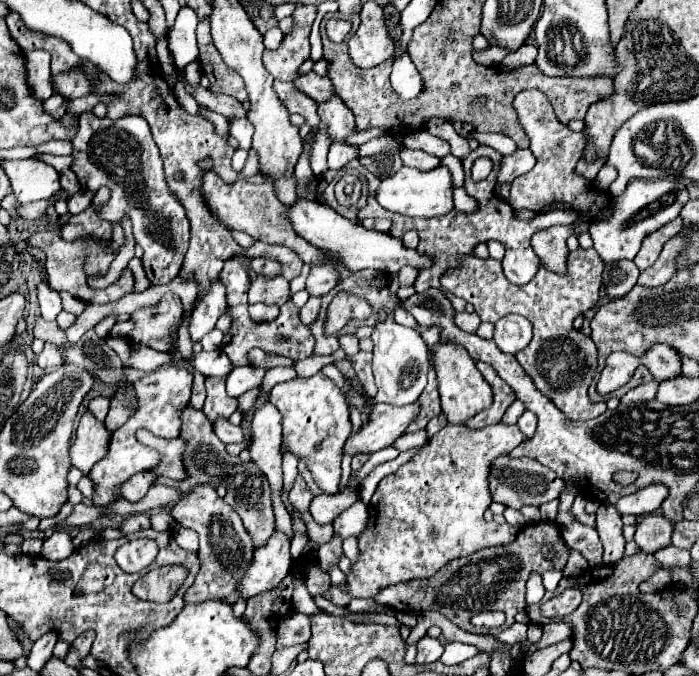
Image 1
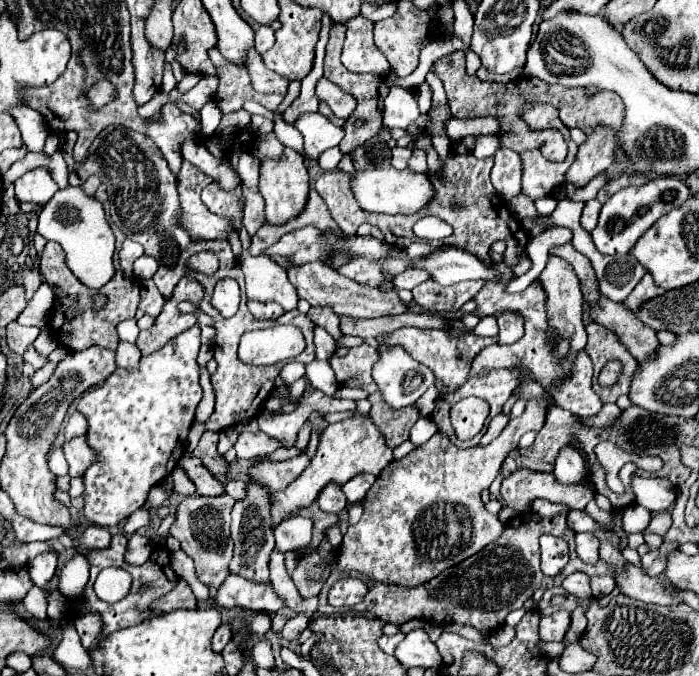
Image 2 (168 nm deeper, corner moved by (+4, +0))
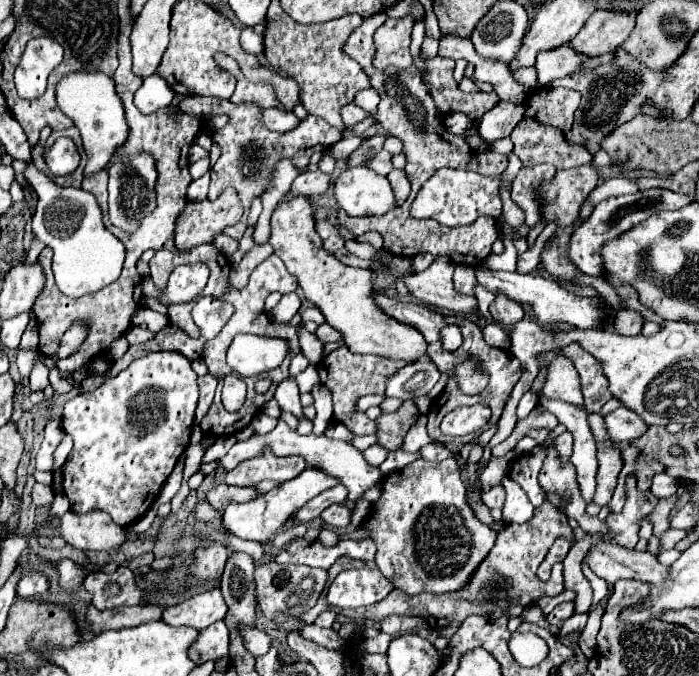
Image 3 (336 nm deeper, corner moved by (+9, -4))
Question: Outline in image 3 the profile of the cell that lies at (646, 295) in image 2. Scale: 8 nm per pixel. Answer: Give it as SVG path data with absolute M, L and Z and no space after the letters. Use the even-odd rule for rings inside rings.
M618 310L614 320L614 330L622 336L638 336L646 318L636 310Z

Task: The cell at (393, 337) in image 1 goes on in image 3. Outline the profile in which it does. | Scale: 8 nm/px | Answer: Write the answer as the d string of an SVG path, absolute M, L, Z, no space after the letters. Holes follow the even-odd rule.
M422 360L416 364L408 364L398 372L394 372L390 380L386 380L386 396L400 398L400 400L424 396L434 388L438 378L440 372L434 362Z

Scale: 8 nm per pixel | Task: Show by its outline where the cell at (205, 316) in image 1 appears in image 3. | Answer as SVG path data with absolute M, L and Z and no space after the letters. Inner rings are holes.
M152 352L134 360L126 370L114 378L106 378L102 386L92 392L78 394L64 404L62 428L74 440L74 448L64 464L64 494L70 500L70 508L76 514L88 514L94 510L108 512L118 526L130 526L150 504L158 498L162 484L172 474L178 458L184 454L192 426L194 410L198 402L196 372L186 356L180 352Z

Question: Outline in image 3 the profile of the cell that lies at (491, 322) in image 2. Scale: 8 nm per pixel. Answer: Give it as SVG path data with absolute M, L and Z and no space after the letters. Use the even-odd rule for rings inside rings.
M488 324L484 330L484 340L488 346L494 346L494 348L502 348L504 342L506 342L506 334L500 330L498 324Z

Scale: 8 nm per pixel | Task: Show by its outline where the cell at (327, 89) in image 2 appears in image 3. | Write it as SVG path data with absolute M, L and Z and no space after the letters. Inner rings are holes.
M350 102L350 104L344 104L344 106L340 108L340 116L342 116L346 128L350 128L350 126L354 126L356 122L360 122L362 118L366 118L368 112L362 110L360 106L356 106L354 102Z

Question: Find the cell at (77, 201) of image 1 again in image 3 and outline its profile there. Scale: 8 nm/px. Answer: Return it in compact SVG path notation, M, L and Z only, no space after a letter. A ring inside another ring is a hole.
M72 72L58 84L58 96L56 96L58 106L68 118L72 118L72 122L80 130L84 150L88 154L88 164L84 168L86 178L102 170L110 160L110 154L114 152L114 148L124 144L126 136L130 134L122 100L118 100L116 94L118 92L114 88L114 80L104 76L102 72Z

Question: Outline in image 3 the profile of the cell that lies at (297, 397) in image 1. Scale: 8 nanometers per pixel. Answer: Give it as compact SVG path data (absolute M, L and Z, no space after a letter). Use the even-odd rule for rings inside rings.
M328 506L320 518L324 520L324 524L334 526L334 528L346 528L350 522L350 508L348 506Z

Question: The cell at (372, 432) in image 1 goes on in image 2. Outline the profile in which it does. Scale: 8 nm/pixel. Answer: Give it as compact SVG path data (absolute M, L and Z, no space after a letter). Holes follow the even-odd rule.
M351 416L345 418L341 422L335 422L331 426L327 426L321 434L315 458L311 460L311 464L303 470L303 474L293 480L285 490L277 490L277 492L269 492L269 512L271 512L271 526L275 528L281 520L289 518L291 512L297 512L301 508L311 506L321 490L335 482L335 484L345 484L347 480L351 480L357 474L373 474L379 476L379 472L393 460L393 450L387 446L383 434L379 432L379 428L371 422L369 416Z

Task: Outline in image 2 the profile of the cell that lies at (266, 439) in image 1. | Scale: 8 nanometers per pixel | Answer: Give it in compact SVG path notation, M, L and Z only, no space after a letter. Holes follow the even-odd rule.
M291 516L291 520L283 520L279 528L275 528L277 550L299 550L311 542L311 520L303 516Z

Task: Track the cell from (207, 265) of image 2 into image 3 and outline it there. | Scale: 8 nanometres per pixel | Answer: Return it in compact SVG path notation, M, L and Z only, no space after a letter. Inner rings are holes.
M204 262L176 266L164 290L156 288L156 284L150 278L146 278L142 284L142 298L156 298L164 306L190 302L204 290L208 278L210 278L210 268Z

